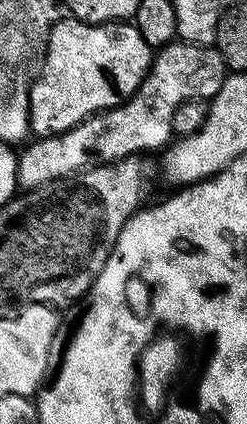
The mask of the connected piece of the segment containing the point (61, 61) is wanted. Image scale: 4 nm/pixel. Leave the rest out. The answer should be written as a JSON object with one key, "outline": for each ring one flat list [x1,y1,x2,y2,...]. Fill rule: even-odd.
{"outline":[[56,19,52,23,51,33,47,36,47,52,35,79,31,81,29,122,30,135,35,138,61,135,95,113,125,103,141,86,150,70,153,50,145,42,145,38,141,38,134,23,87,24,83,20,66,19]]}

